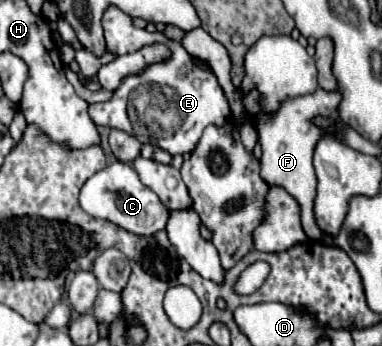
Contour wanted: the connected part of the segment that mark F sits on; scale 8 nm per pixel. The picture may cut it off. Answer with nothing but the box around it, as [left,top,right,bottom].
[243,88,347,240]

